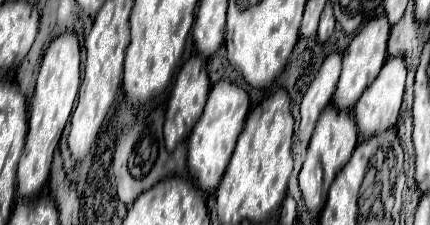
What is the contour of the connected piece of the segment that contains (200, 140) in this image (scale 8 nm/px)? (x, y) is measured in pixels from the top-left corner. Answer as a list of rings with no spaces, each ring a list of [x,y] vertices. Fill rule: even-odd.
[[[221,78],[211,88],[205,110],[201,118],[197,120],[197,124],[193,126],[189,140],[187,140],[187,168],[203,192],[217,188],[217,184],[221,182],[221,176],[233,154],[235,142],[243,130],[247,112],[249,112],[249,96],[243,88],[229,82],[227,78]]]

